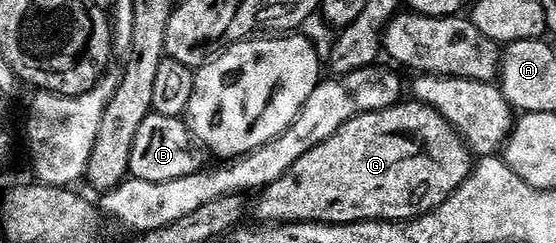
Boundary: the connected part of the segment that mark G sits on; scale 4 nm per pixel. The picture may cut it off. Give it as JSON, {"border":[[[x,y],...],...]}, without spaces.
{"border":[[[400,102],[394,104],[392,108],[382,108],[376,112],[362,112],[349,122],[345,122],[345,126],[341,126],[341,130],[337,130],[337,134],[333,134],[333,138],[325,138],[325,142],[321,142],[321,146],[313,146],[313,150],[309,150],[309,154],[305,154],[305,158],[297,158],[297,162],[293,162],[293,166],[285,175],[277,178],[277,182],[273,182],[268,188],[262,189],[258,193],[259,201],[255,204],[255,212],[263,219],[260,221],[267,224],[300,224],[301,222],[345,224],[361,223],[362,220],[411,220],[429,214],[445,203],[470,175],[473,167],[471,151],[467,149],[466,142],[459,137],[454,126],[445,118],[441,118],[441,114],[437,114],[437,110],[418,102],[410,103]]]}

